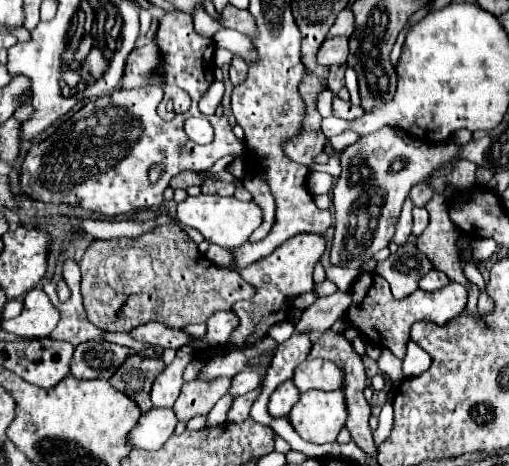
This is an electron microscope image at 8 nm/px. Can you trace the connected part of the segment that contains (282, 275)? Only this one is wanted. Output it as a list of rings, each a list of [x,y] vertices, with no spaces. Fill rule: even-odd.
[[[300,233],[296,237],[290,237],[272,255],[262,257],[262,261],[256,261],[254,265],[248,265],[244,269],[238,269],[238,275],[256,287],[256,303],[254,301],[238,301],[236,305],[232,305],[232,311],[240,319],[240,325],[230,335],[230,341],[222,347],[210,349],[208,353],[196,353],[196,359],[200,357],[200,361],[208,361],[212,357],[224,357],[232,351],[242,351],[242,349],[246,349],[246,345],[250,345],[254,341],[256,343],[262,341],[268,335],[268,329],[272,325],[286,321],[292,311],[292,299],[312,289],[314,263],[322,257],[324,249],[326,249],[326,241],[322,235]]]

